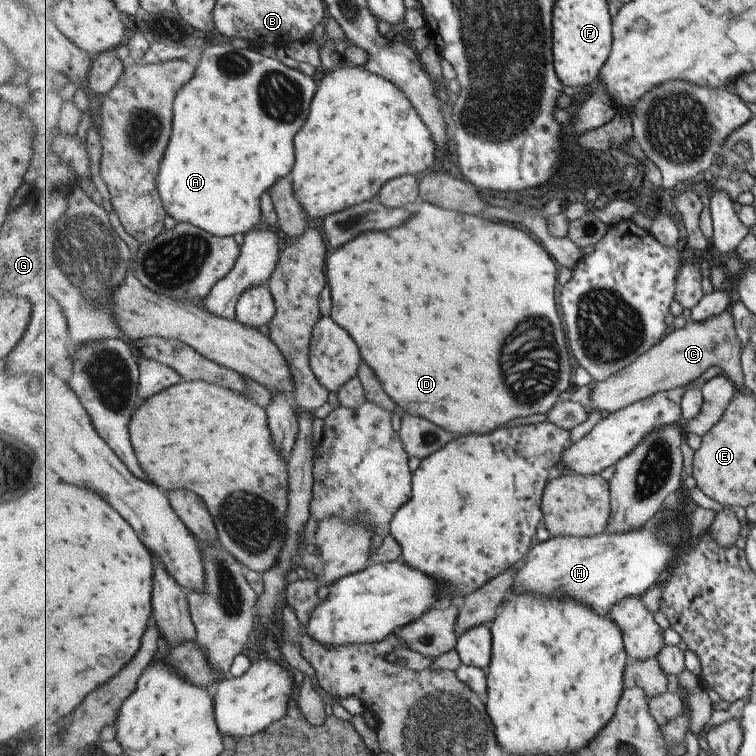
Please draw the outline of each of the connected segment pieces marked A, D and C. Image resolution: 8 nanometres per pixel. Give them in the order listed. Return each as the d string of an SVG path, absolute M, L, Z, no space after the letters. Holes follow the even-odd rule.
M229 42L201 49L196 61L195 76L178 92L178 96L175 98L173 134L169 141L169 148L165 152L165 158L161 162L161 168L159 168L159 180L157 180L159 194L163 196L163 204L165 204L169 216L173 216L177 223L193 224L193 226L207 230L213 236L219 237L229 237L237 233L246 234L251 228L258 227L260 221L263 220L262 196L278 180L291 177L295 166L295 136L298 136L298 132L302 130L303 124L309 116L309 108L311 108L318 92L320 78L317 74L306 76L299 68L286 66L281 60L264 56L258 51L258 48L253 46L251 48L249 48L249 45L245 48L235 48Z
M423 202L419 207L419 212L417 212L407 224L403 224L401 228L393 228L393 230L387 230L387 232L367 232L367 234L363 234L363 236L357 236L353 242L349 242L349 244L338 248L327 257L327 280L328 285L331 287L332 296L332 312L330 317L334 318L336 321L339 320L339 324L343 324L343 328L347 328L347 332L351 332L351 336L355 336L355 340L359 340L359 350L363 352L363 354L361 354L362 359L367 360L367 364L375 370L375 374L377 374L379 380L383 382L385 392L396 402L400 412L405 412L405 410L407 410L409 414L411 414L411 412L413 412L413 414L419 414L419 416L431 420L433 424L441 426L443 430L457 434L457 436L465 434L487 434L487 432L493 432L495 428L499 428L499 426L503 426L503 424L507 424L507 422L511 422L511 420L515 420L515 418L527 418L527 416L545 414L545 412L549 412L549 410L557 404L559 396L561 396L565 390L569 390L569 386L573 386L571 384L571 356L569 356L569 348L567 348L567 338L565 338L565 330L563 330L563 320L561 320L561 316L559 316L559 308L557 308L557 302L555 302L555 290L557 290L557 288L555 288L555 286L557 286L557 264L555 264L555 260L553 260L553 258L547 254L547 250L545 250L535 238L531 238L525 230L515 228L515 226L511 226L511 224L497 224L497 222L489 222L489 220L490 218L485 218L485 220L483 220L483 217L479 217L479 215L473 216L473 214L471 214L471 216L469 216L467 212L451 212L451 210L439 208L439 206L435 206L434 204ZM507 378L517 378L517 392L513 390L513 386L509 384Z
M731 308L705 322L689 320L682 329L670 329L664 339L646 352L631 366L617 372L603 382L597 381L591 394L592 410L617 412L638 400L649 398L658 392L665 392L688 386L695 380L707 378L721 371L737 386L745 384L741 364L742 340L737 334L735 316Z

